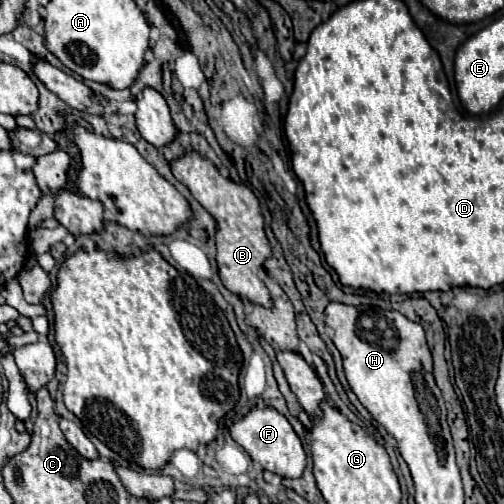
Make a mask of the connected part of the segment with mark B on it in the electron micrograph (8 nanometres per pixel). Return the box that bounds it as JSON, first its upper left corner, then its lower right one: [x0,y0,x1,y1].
[171,152,273,308]

